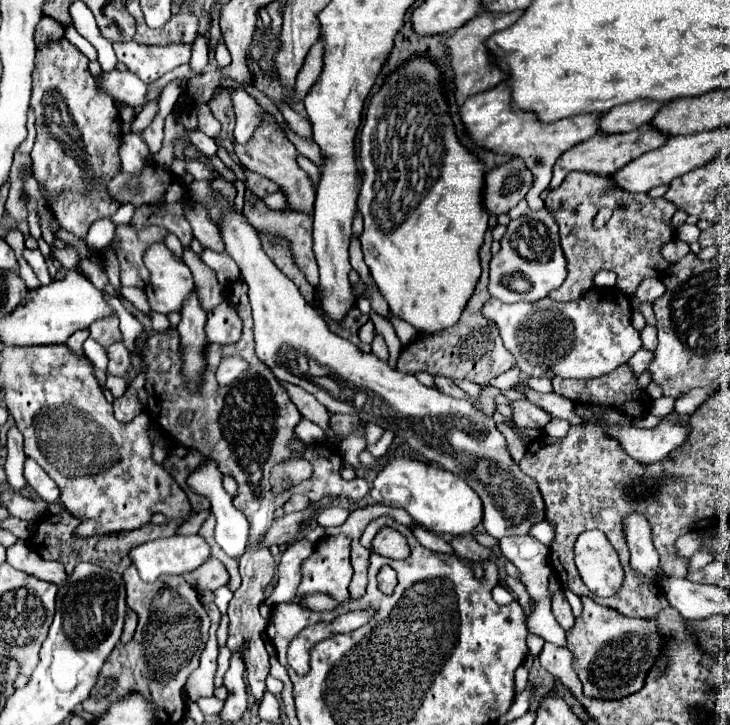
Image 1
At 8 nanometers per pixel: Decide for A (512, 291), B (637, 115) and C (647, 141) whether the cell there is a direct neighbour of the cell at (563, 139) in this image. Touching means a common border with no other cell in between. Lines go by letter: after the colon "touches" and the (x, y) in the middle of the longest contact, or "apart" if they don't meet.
A: touches (536, 210)
B: touches (599, 123)
C: touches (565, 151)

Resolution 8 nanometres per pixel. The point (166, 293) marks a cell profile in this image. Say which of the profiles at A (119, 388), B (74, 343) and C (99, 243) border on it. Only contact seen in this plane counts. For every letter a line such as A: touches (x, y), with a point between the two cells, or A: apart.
A: apart
B: apart
C: apart

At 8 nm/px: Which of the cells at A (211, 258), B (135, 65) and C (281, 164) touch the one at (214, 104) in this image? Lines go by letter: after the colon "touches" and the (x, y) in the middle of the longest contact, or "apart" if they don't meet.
A: apart
B: apart
C: touches (234, 151)

